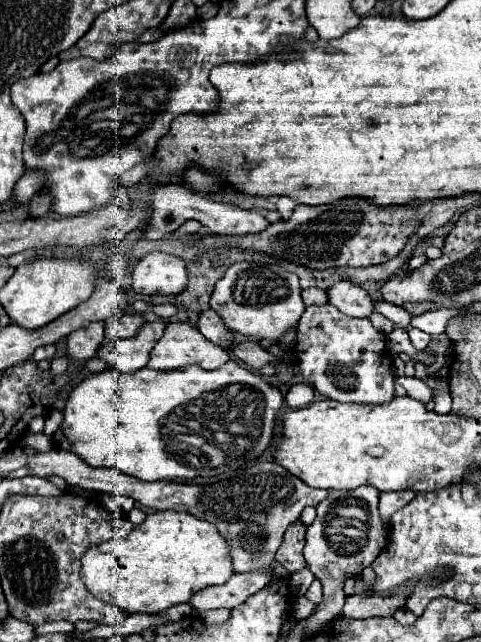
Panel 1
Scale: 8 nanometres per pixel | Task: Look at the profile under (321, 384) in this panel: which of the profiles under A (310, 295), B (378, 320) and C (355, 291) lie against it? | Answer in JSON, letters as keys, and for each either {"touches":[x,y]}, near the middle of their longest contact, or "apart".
{"A":{"touches":[317,304]},"B":{"touches":[376,328]},"C":{"touches":[344,313]}}

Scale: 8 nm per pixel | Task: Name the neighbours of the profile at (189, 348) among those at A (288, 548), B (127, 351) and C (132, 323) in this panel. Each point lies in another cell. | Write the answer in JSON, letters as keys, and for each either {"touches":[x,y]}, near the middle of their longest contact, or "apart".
{"A":"apart","B":{"touches":[156,343]},"C":"apart"}

